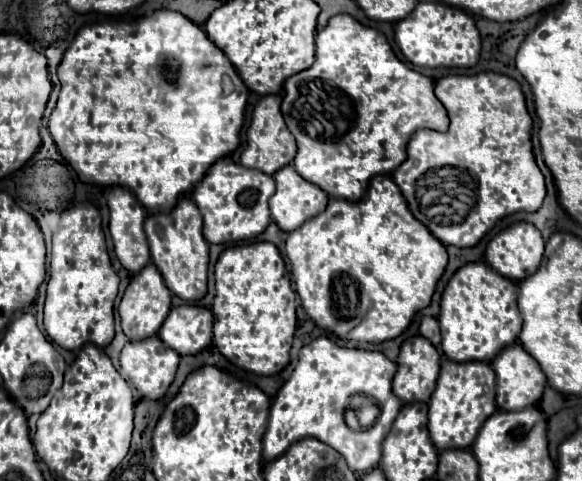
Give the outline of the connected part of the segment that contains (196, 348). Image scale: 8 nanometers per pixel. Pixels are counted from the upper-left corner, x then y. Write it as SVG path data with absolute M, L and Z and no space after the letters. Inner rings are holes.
M174 306L158 336L178 354L196 354L212 342L212 312L204 306Z

